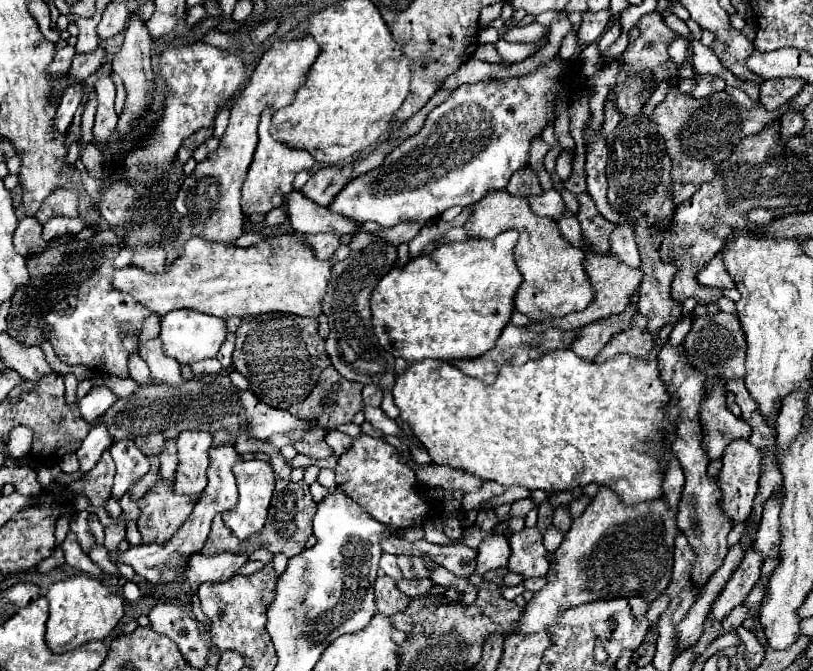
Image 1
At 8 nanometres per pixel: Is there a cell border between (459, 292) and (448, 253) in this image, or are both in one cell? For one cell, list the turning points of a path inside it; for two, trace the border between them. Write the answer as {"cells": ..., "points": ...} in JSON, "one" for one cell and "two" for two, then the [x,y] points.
{"cells":"one","points":[[456,292]]}

